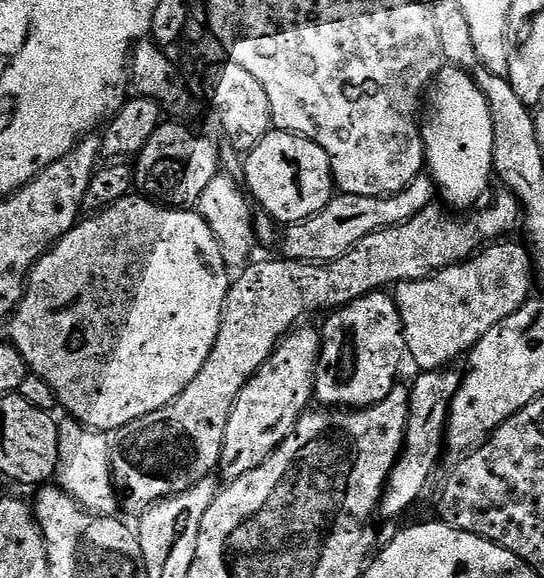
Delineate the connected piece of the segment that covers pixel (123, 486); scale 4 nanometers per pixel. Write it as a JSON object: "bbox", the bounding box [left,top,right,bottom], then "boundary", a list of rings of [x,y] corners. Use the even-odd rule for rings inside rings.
{"bbox":[110,191,520,515],"boundary":[[[502,191],[495,205],[474,211],[479,213],[471,212],[467,221],[449,221],[442,214],[441,208],[443,209],[441,204],[432,203],[404,224],[381,229],[360,239],[360,243],[356,243],[352,251],[335,261],[311,263],[297,259],[281,259],[282,261],[255,260],[247,264],[230,282],[230,290],[220,319],[220,331],[204,367],[200,367],[200,375],[196,375],[196,379],[192,379],[192,383],[188,383],[188,387],[184,387],[184,391],[176,395],[172,403],[160,407],[160,411],[152,411],[152,415],[144,415],[122,429],[114,430],[110,441],[110,469],[114,472],[114,488],[120,498],[121,508],[141,515],[158,501],[178,497],[196,487],[196,483],[211,476],[219,468],[224,435],[228,431],[228,419],[232,415],[232,407],[240,391],[250,382],[251,377],[256,375],[256,371],[264,367],[264,363],[274,354],[283,337],[301,322],[298,320],[305,313],[314,313],[325,305],[351,305],[356,299],[393,287],[402,281],[419,281],[431,277],[433,273],[438,273],[449,265],[460,265],[463,261],[469,261],[487,243],[497,242],[499,238],[509,238],[506,236],[520,225],[518,199],[509,191]]]}

